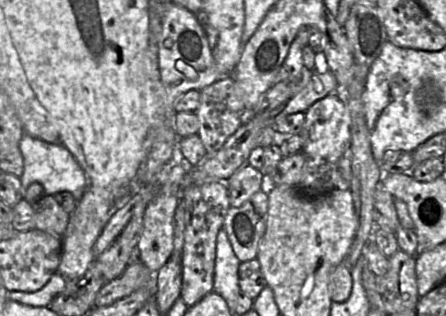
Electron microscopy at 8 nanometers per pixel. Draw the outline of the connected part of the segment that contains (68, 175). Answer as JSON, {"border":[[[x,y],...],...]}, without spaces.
{"border":[[[27,134],[21,138],[18,148],[24,161],[23,174],[20,177],[23,197],[30,184],[37,182],[43,186],[45,195],[69,192],[77,202],[81,200],[88,186],[88,177],[67,148],[62,144],[47,143]]]}

